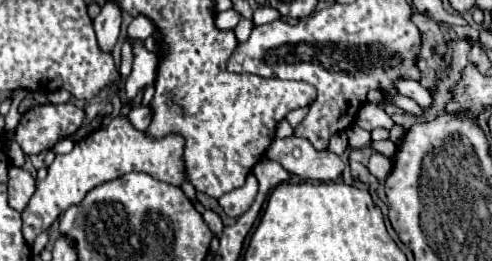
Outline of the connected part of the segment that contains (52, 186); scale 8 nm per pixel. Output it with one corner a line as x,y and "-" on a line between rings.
115,117
107,127
97,129
83,141
75,143
73,151
67,155
55,155
55,161
47,167
45,181
37,183
37,191
33,193
31,201
27,203
27,209
21,211
23,227
21,233
27,243
33,243
33,239
47,231
51,223
71,205
79,205
87,191
93,187
119,179
125,173
137,171
147,173
153,179
165,181
169,185
181,185
185,181
185,165
183,165
183,149
185,139
179,135
167,135
163,139
151,139
147,133
135,129
129,121
129,117

